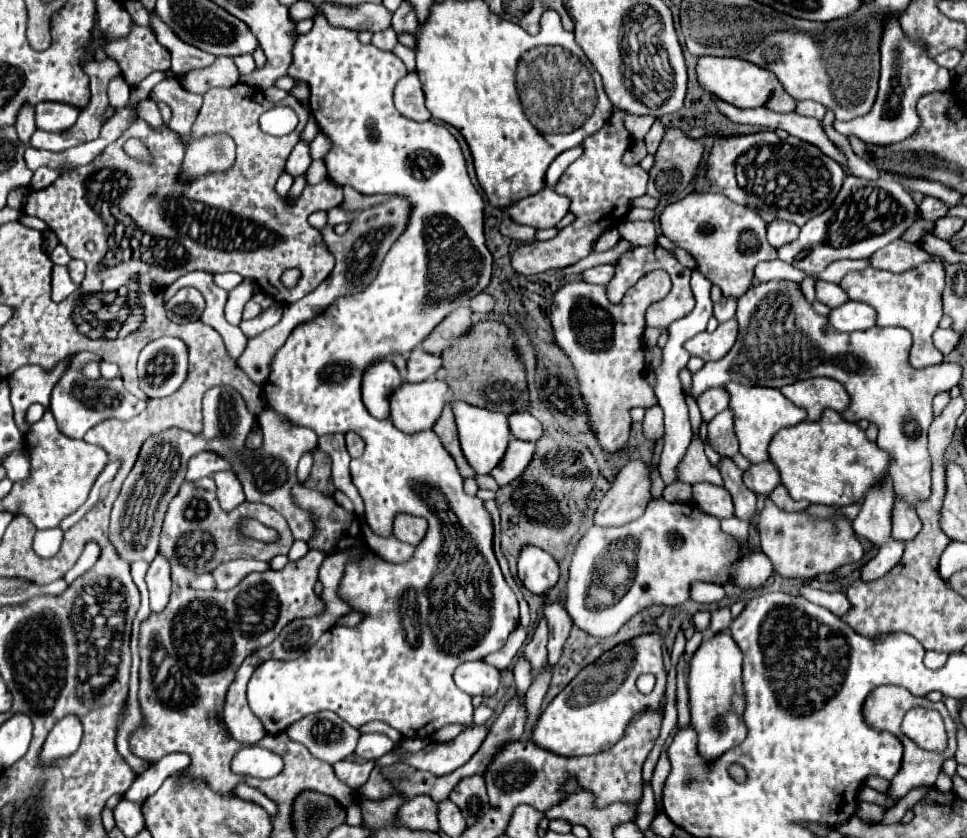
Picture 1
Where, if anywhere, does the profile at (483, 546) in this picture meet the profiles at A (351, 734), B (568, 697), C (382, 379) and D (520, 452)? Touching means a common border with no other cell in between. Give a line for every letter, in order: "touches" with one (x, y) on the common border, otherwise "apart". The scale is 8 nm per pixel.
A: touches (322, 711)
B: apart
C: touches (360, 390)
D: apart

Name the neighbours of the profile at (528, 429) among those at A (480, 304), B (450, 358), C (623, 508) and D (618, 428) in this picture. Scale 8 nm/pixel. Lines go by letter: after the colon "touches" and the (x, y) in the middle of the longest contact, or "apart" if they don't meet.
A: apart
B: touches (515, 412)
C: apart
D: apart

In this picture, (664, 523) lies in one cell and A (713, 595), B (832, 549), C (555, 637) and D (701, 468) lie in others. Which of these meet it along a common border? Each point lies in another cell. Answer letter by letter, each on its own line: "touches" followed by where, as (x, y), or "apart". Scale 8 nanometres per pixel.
A: touches (702, 581)
B: touches (768, 558)
C: touches (567, 612)
D: apart

